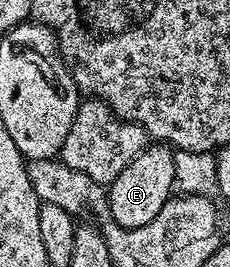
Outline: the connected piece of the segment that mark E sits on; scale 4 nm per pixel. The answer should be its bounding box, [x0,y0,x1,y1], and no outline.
[107,144,176,228]

